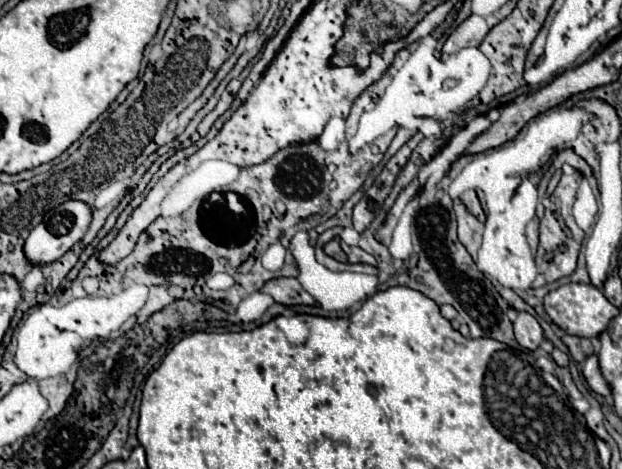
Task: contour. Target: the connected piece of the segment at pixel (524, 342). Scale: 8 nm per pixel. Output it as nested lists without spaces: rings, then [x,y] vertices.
[[[519,312],[517,320],[513,322],[513,328],[515,328],[515,340],[527,350],[537,350],[545,338],[543,328],[529,312]]]

